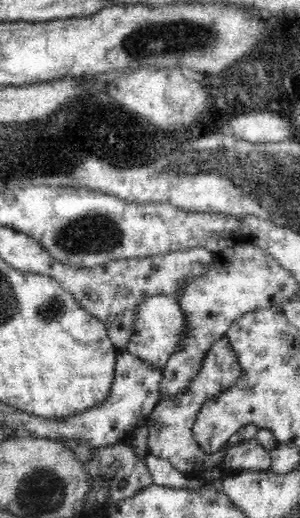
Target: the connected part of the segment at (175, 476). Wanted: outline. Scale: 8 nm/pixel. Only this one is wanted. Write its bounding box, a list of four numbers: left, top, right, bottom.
[145,454,208,490]

